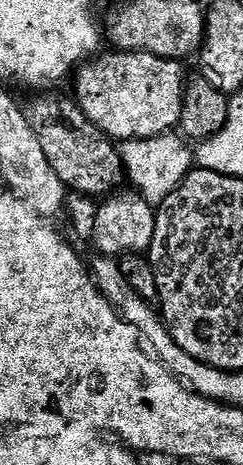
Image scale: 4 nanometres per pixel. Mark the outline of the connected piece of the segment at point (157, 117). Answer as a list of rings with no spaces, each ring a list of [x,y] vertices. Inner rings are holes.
[[[116,50],[100,56],[86,63],[75,76],[75,99],[95,128],[114,142],[124,142],[153,139],[172,133],[180,125],[187,83],[182,61],[165,60],[147,52]]]

